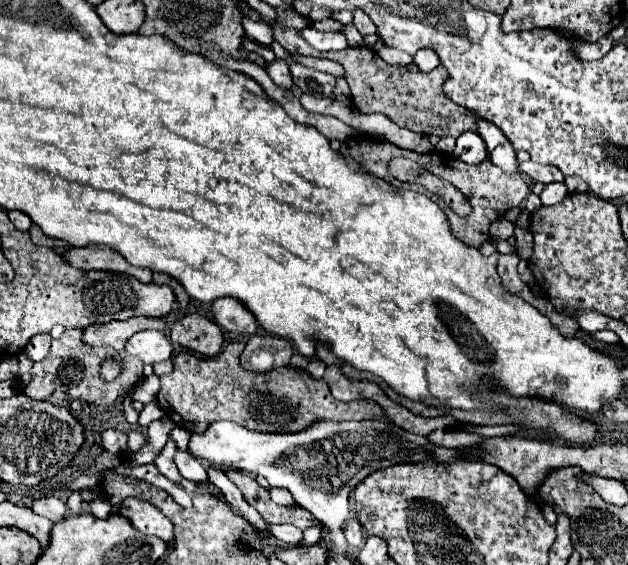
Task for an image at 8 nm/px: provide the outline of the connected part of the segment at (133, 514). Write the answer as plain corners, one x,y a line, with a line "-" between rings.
129,498
121,504
119,514
125,516
127,520
131,520
133,528
145,536
157,536
163,542
171,542
175,536
173,522
151,502
145,502
139,498

